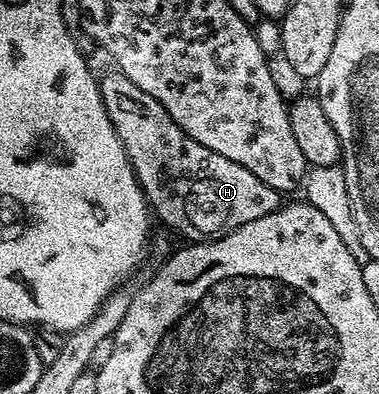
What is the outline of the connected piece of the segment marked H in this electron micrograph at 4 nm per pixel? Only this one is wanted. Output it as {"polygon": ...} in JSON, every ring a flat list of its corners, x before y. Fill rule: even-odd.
{"polygon":[[110,71,98,77,101,98,158,223,160,220,168,224,173,231,188,236,188,241,206,242,245,226,245,222,265,218,265,214,279,208,281,193,265,186,245,166,237,166,237,162,229,162,229,158,221,158,221,154,209,150,209,146,201,146,201,142,189,138,169,118,157,98,149,98,123,72]]}

